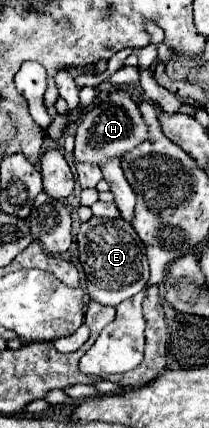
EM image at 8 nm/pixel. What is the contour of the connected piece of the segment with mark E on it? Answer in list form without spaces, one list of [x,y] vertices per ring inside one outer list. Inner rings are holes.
[[[92,217],[78,229],[78,251],[80,263],[86,273],[88,295],[102,305],[120,305],[122,301],[140,293],[150,277],[146,245],[134,233],[134,227],[124,219],[102,219]]]

